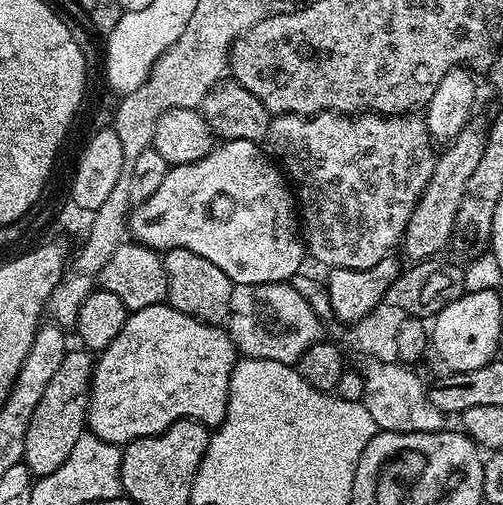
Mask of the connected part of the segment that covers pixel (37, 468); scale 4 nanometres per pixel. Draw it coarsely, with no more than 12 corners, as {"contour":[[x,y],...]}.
{"contour":[[70,349],[23,444],[37,478],[70,455],[89,417],[94,355]]}

